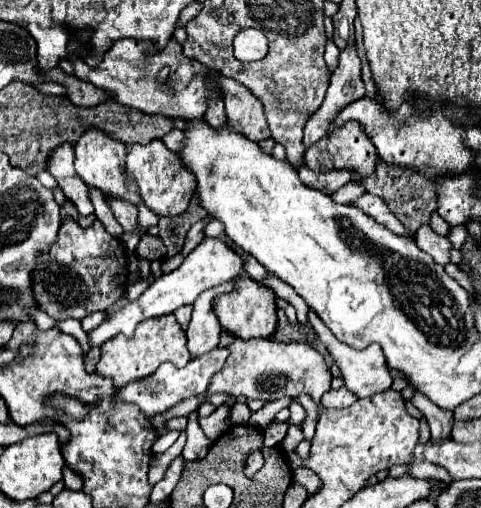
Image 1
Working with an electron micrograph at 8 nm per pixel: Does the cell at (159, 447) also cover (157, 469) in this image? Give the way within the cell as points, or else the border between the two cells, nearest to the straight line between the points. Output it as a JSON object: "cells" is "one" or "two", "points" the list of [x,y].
{"cells":"two","points":[[154,454],[161,455],[165,453],[177,441],[178,437],[180,436],[180,432]]}

